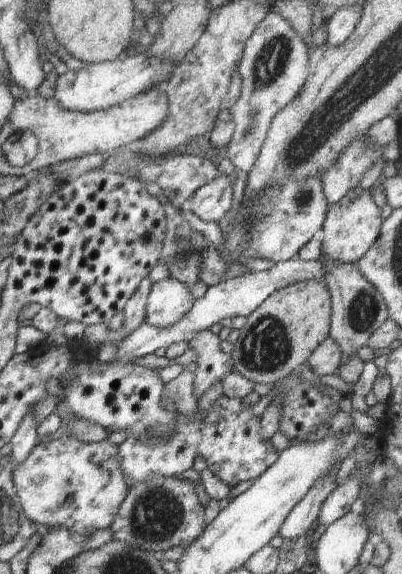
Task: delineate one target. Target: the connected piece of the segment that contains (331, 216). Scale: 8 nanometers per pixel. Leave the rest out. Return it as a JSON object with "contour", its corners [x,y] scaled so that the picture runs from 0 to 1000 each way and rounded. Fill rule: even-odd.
{"contour":[[[888,324],[856,338],[843,352],[816,357],[801,394],[799,423],[799,439],[808,451],[883,460],[928,429],[955,385],[948,378],[950,364],[938,359],[930,343],[920,341],[913,331]]]}

